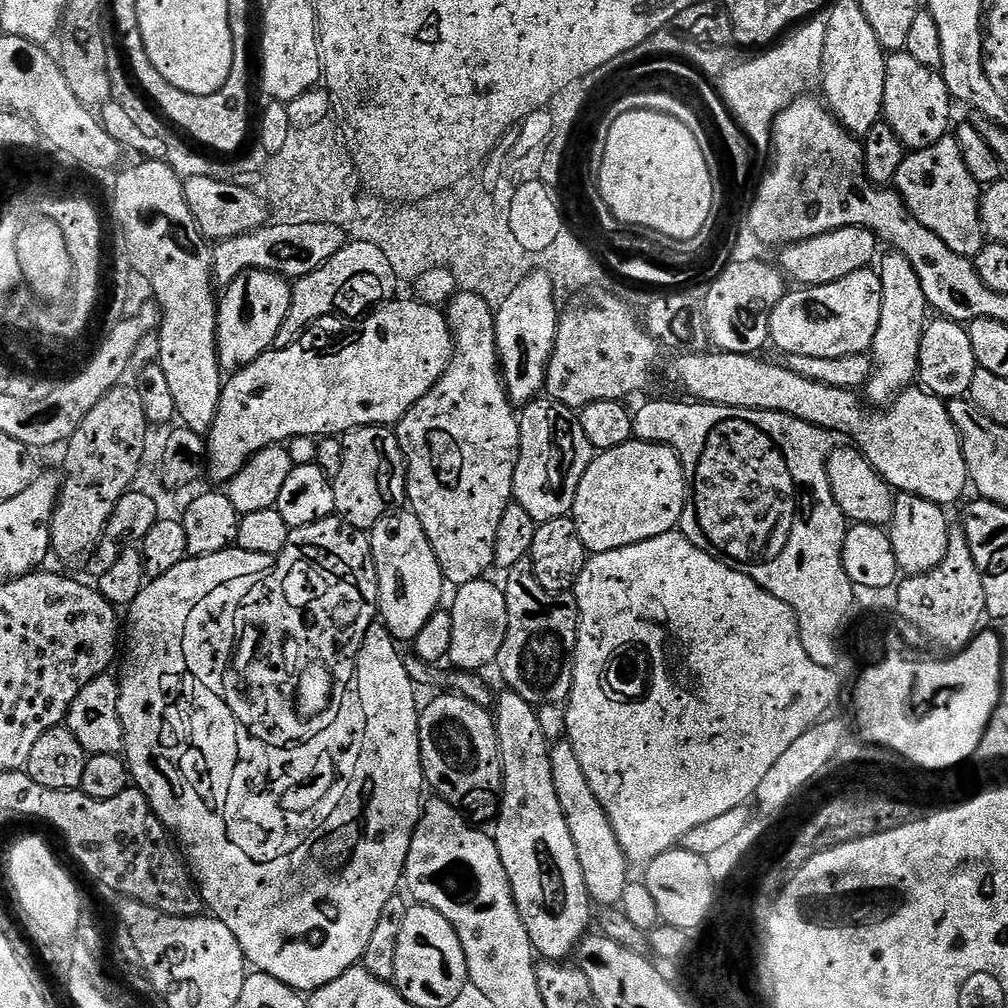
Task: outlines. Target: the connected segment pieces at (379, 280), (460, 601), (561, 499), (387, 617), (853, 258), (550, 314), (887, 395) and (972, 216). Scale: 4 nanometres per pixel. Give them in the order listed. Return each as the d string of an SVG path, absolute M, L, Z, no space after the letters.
M352 240L338 250L320 268L308 276L297 279L292 287L292 301L285 321L278 330L275 347L285 348L300 339L300 333L307 329L315 320L323 316L333 315L337 311L336 303L343 296L348 296L349 313L364 314L373 306L379 306L397 295L398 281L392 272L392 262L388 261L386 254L368 242Z
M485 578L466 582L455 589L456 597L450 605L454 630L450 634L447 663L453 664L452 668L461 672L479 673L487 664L495 665L502 642L506 642L508 611L504 589L499 583L491 584L490 581Z
M526 414L520 416L520 453L514 470L512 495L515 503L527 510L537 524L569 515L582 482L582 474L594 459L594 449L584 439L578 426L556 429L552 420L535 420Z
M393 510L387 512L370 530L372 541L372 557L376 567L376 577L380 579L379 619L390 630L397 641L415 641L416 636L426 622L441 607L440 599L444 596L446 581L438 566L438 558L426 538L426 530L422 530L422 522L410 510Z
M843 228L828 232L825 236L803 240L800 244L787 245L781 251L784 253L781 254L778 264L785 277L789 281L797 280L795 282L797 285L829 284L838 282L838 278L846 278L846 274L854 274L854 270L869 267L877 259L876 247L878 247L878 241L870 230Z
M536 270L533 276L525 275L520 284L514 286L496 313L496 345L500 355L500 370L504 388L513 405L528 404L546 388L548 363L556 341L558 307L553 277L544 270Z
M888 250L879 257L878 271L882 282L882 318L878 322L878 334L874 338L870 352L874 357L874 371L866 385L866 400L872 406L887 406L917 379L918 350L920 339L924 333L924 325L930 316L928 299L922 294L922 282L918 274L914 274L914 266L906 254L895 250Z
M951 135L943 136L934 146L917 152L909 151L894 181L895 191L906 202L906 206L946 246L958 254L975 258L984 244L984 224L979 220L979 199L976 197L976 184L962 162L962 150Z

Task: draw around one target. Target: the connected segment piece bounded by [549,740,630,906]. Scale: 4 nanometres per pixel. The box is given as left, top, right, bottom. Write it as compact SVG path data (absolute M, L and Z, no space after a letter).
M567 740L555 741L549 749L551 754L551 773L554 790L557 791L559 805L566 818L566 826L574 839L578 862L582 865L583 878L586 881L588 895L600 906L619 905L622 893L630 882L628 868L630 862L614 834L612 823L605 808L598 802L597 796L586 780L582 764L574 753L574 748Z

